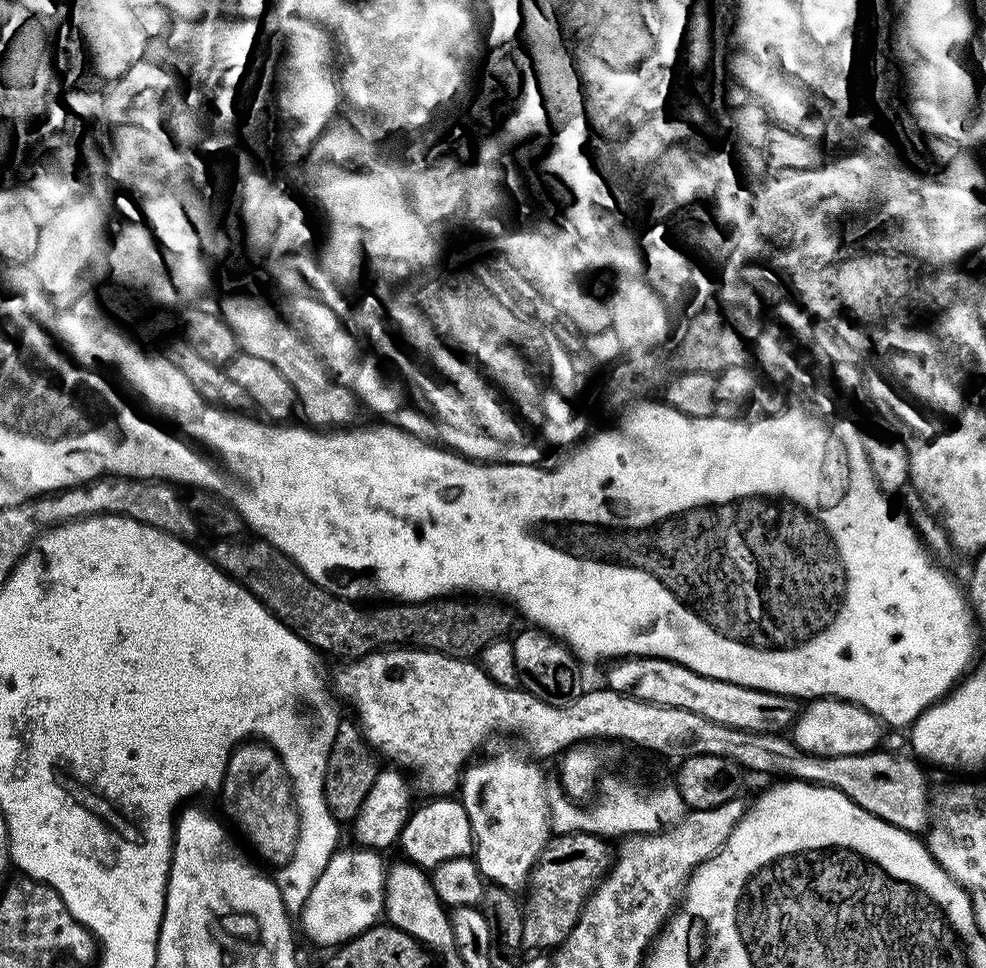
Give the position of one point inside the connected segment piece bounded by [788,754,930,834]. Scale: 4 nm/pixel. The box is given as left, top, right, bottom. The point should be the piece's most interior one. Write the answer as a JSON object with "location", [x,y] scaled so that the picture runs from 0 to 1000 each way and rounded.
{"location":[906,815]}

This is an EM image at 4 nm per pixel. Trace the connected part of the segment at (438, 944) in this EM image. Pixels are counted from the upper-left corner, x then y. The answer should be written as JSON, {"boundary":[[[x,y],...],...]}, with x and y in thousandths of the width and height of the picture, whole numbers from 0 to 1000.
{"boundary":[[[407,886],[403,893],[394,893],[389,906],[389,942],[397,958],[416,965],[435,980],[459,978],[458,952],[451,935],[447,934],[438,914],[438,906],[424,893]]]}

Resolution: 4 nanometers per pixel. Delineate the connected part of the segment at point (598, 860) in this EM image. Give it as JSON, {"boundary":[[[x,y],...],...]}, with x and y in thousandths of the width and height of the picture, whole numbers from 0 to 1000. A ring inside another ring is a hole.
{"boundary":[[[568,862],[563,865],[565,868],[557,867],[553,871],[549,881],[544,886],[540,895],[540,903],[535,906],[533,923],[535,931],[530,931],[531,939],[531,970],[530,974],[541,975],[544,979],[557,979],[563,981],[572,974],[577,961],[584,955],[584,949],[588,946],[588,940],[592,936],[593,930],[600,925],[606,910],[615,900],[615,889],[619,884],[617,876],[612,867],[599,862]],[[544,938],[561,938],[564,946],[560,942],[547,942]]]}

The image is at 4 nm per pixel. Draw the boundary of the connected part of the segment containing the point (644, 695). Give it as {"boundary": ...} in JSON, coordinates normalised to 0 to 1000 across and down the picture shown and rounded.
{"boundary":[[[661,679],[629,680],[618,686],[621,687],[617,690],[615,707],[621,714],[636,716],[639,713],[640,718],[647,723],[655,723],[658,727],[670,727],[676,731],[700,733],[732,750],[774,757],[779,754],[775,752],[783,752],[786,748],[802,749],[809,736],[806,722],[790,719],[788,715],[774,715],[768,711],[725,702],[678,682]]]}

